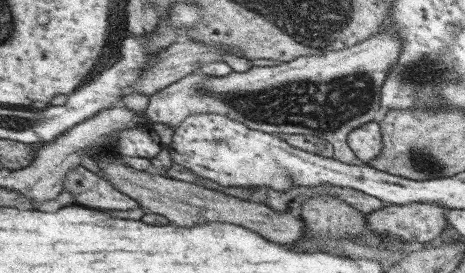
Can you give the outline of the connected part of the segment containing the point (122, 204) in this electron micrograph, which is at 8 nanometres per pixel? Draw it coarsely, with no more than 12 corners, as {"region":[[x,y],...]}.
{"region":[[86,167],[64,177],[76,205],[128,211],[142,207]]}

